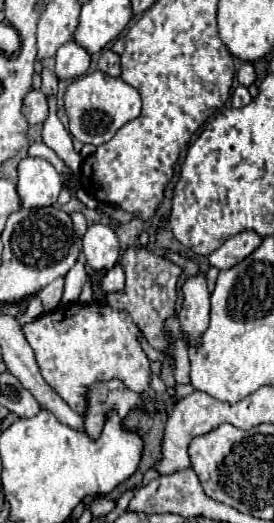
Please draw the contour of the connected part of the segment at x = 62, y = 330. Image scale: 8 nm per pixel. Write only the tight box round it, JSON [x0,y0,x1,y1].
[22,302,150,414]

